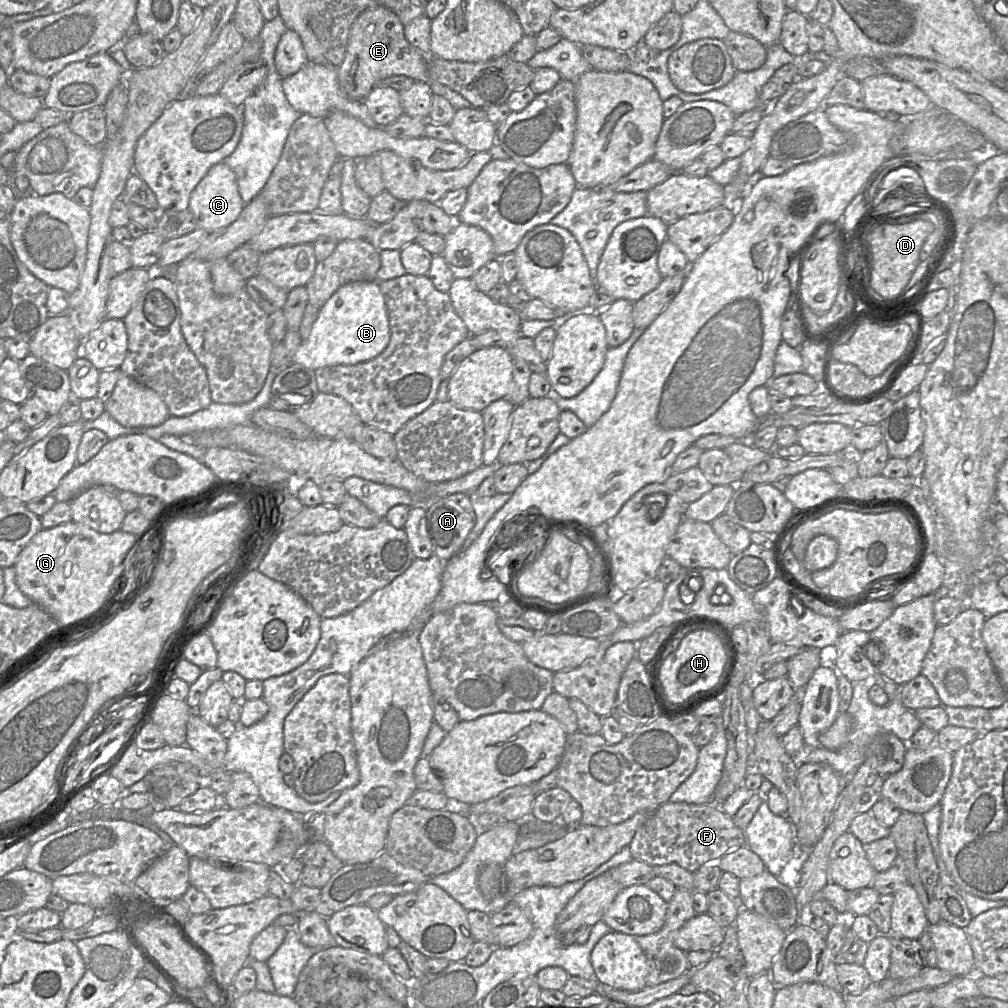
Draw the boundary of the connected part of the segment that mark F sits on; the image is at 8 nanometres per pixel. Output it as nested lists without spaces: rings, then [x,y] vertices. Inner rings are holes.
[[[666,802],[637,829],[629,847],[633,859],[651,866],[675,863],[695,873],[706,863],[717,862],[727,852],[746,845],[743,830],[714,803],[706,805]]]

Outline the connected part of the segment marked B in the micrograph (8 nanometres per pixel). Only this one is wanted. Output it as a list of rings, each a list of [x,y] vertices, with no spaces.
[[[358,281],[339,287],[318,313],[310,335],[292,358],[293,363],[316,370],[332,365],[354,365],[381,354],[390,341],[390,325],[379,282]]]

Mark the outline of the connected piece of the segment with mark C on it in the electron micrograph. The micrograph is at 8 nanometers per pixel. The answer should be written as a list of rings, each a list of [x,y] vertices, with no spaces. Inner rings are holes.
[[[220,162],[210,168],[192,191],[188,209],[195,216],[197,227],[210,234],[232,224],[242,212],[244,205],[238,190],[236,174],[225,162]]]

